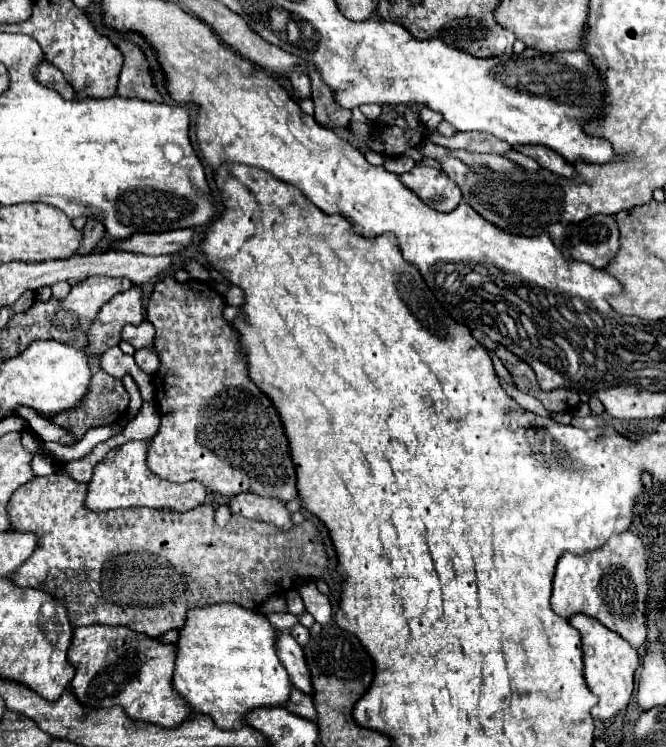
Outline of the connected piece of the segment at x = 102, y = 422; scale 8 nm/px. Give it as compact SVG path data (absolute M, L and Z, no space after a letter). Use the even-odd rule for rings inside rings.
M98 370L92 376L84 400L78 406L52 416L52 422L74 432L74 436L80 440L90 428L114 424L118 414L124 414L128 410L128 402L130 396L122 380L106 374L104 370Z

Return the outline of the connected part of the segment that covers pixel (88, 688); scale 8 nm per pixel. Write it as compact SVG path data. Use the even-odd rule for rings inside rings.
M82 626L74 628L72 644L68 648L68 662L74 666L72 694L86 708L122 706L128 718L158 726L176 728L192 712L186 702L172 688L174 672L174 644L160 644L150 636L136 634L130 628Z

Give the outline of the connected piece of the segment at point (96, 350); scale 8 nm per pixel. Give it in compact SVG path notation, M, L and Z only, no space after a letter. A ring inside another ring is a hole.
M132 286L128 292L116 294L100 308L98 316L92 320L88 328L86 346L82 348L82 352L88 358L104 354L108 348L120 344L122 328L126 324L138 326L142 320L144 320L142 290Z

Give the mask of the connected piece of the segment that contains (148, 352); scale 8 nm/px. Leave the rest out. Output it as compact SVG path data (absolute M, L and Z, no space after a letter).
M150 346L150 348L140 348L140 350L136 350L134 360L136 360L136 364L138 364L146 374L154 374L154 372L158 370L156 352L154 352L152 346Z

